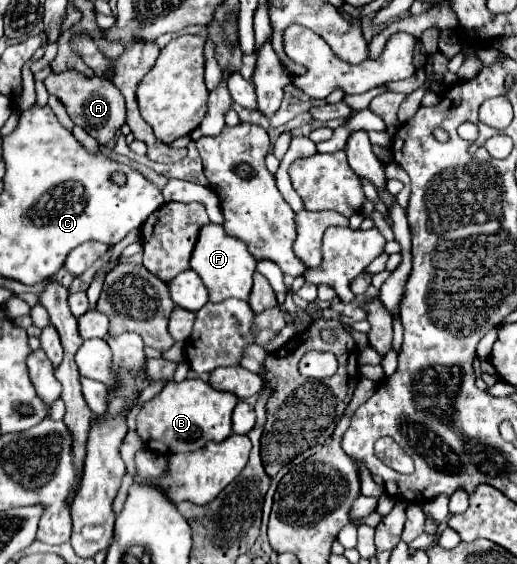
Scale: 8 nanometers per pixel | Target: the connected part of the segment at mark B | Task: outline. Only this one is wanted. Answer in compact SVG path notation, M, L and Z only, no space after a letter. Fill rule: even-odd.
M201 378L169 382L157 396L143 404L137 416L137 432L143 444L159 454L195 452L209 440L221 442L231 436L231 412L237 402L239 398L235 394L219 392Z

